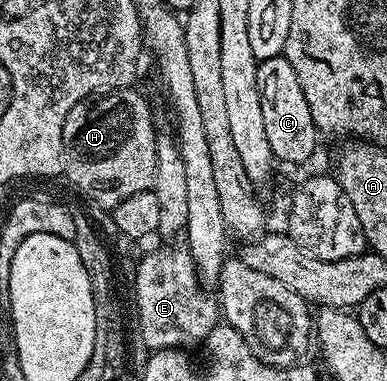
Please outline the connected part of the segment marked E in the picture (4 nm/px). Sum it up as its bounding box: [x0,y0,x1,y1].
[134,245,220,352]

